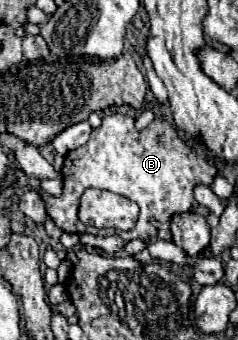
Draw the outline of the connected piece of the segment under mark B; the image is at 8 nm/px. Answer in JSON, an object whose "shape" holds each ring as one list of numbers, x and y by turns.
{"shape":[[104,115,100,129,94,129,88,143,70,151,64,159,62,177,64,191,60,197,52,199,42,189,36,189,44,203,48,215,54,223,66,233,92,233,92,235,112,235,116,229,96,229,88,227,78,219,80,197,86,187,108,189,140,205,140,221,130,231,118,231,124,241,144,239,150,241,156,237,156,223,166,223,174,213,192,211,198,203,192,195,192,189,202,183,210,185,216,175,216,167,208,165,204,157,198,157,184,141,178,139,178,131,166,123,166,119,154,119,148,129,136,131,134,119,128,115]]}

